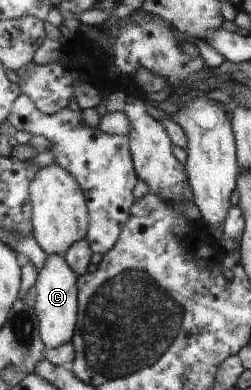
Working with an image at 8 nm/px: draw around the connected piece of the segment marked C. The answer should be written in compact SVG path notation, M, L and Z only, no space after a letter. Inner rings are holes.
M59 254L49 256L45 267L36 279L37 298L34 310L41 323L41 336L49 352L71 342L78 323L78 274L67 265L66 258Z

